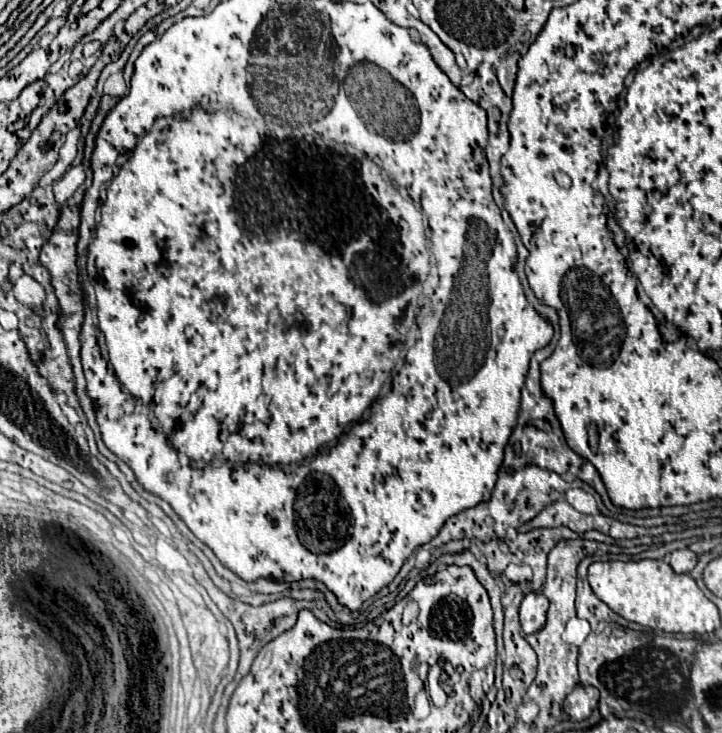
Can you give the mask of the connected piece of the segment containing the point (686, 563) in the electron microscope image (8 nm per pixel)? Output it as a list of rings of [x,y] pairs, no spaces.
[[[689,548],[675,550],[675,552],[669,554],[669,564],[675,572],[691,572],[697,564],[697,554]]]

